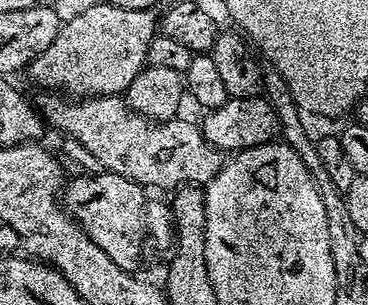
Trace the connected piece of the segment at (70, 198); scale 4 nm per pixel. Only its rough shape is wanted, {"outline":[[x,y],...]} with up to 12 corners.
{"outline":[[105,170],[69,179],[63,205],[112,262],[135,271],[169,205]]}

